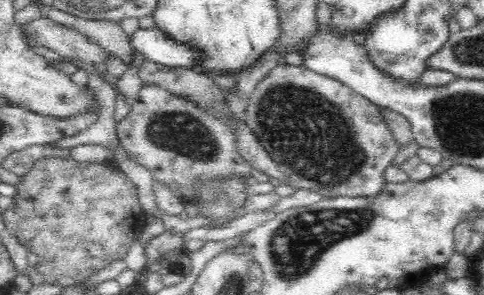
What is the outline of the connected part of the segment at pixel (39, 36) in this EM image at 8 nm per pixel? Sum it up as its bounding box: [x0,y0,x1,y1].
[23,18,105,64]

